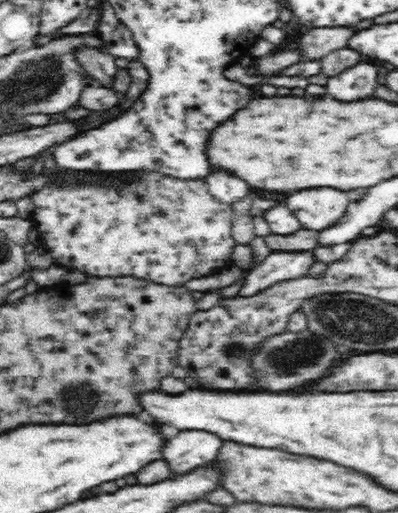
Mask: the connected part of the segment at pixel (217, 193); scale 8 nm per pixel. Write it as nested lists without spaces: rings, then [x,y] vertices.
[[[214,170],[210,176],[206,176],[206,182],[210,194],[229,205],[246,196],[246,192],[250,190],[248,182],[236,178],[236,174],[232,174],[230,170]]]

